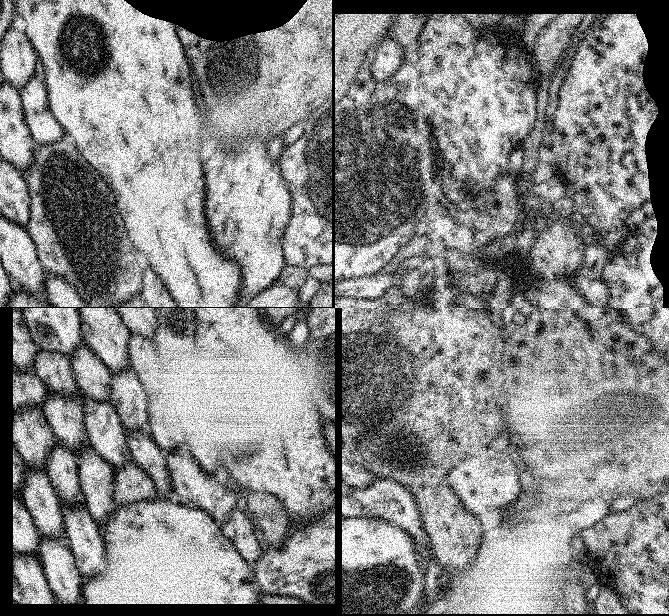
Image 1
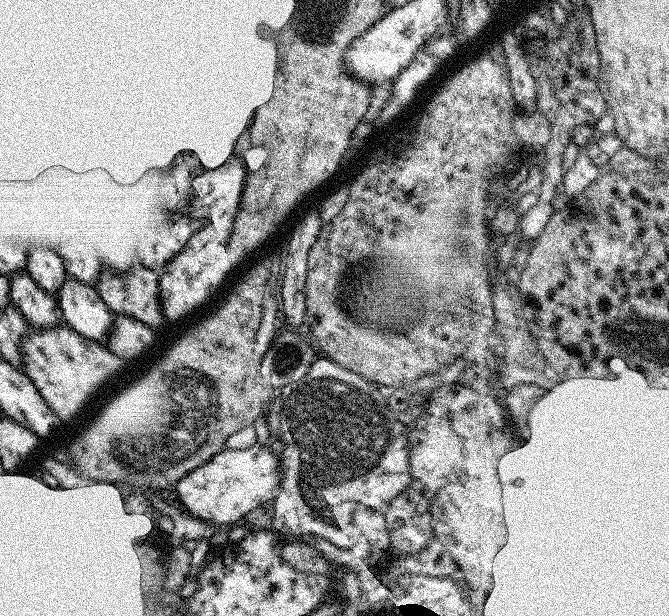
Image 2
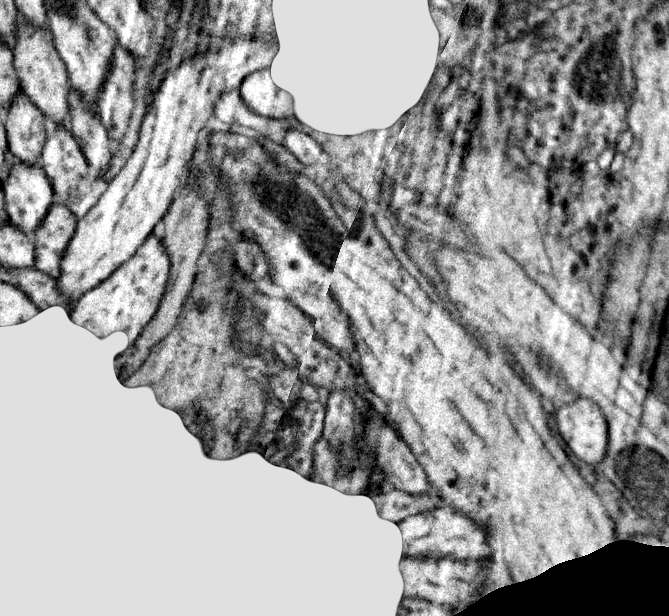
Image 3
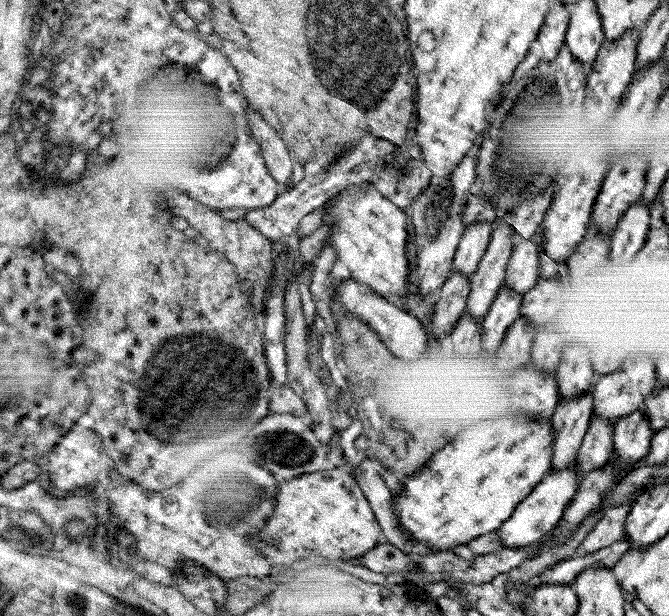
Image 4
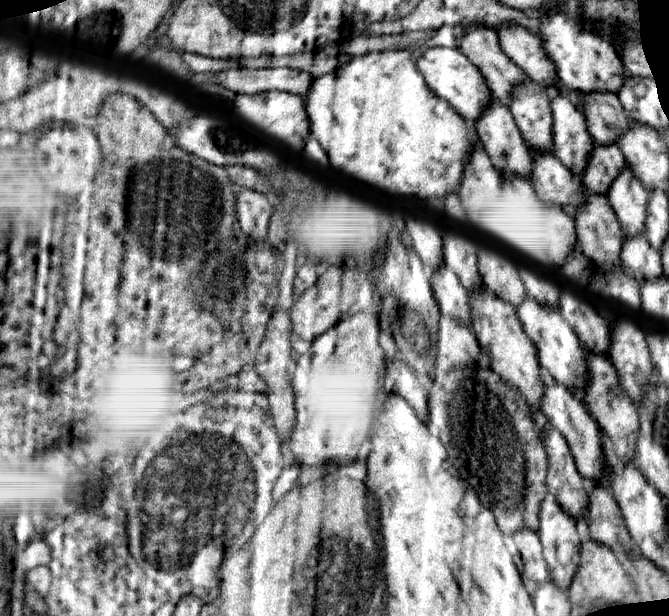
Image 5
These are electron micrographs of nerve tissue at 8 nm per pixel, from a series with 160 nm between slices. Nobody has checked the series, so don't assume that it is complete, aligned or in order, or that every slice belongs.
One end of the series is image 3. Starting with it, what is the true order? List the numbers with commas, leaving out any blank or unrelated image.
3, 2, 4, 5, 1

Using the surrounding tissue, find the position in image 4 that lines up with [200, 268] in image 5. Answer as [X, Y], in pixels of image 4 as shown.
[214, 336]

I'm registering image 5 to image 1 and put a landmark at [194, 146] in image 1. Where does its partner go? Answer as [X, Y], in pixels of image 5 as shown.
[368, 508]

